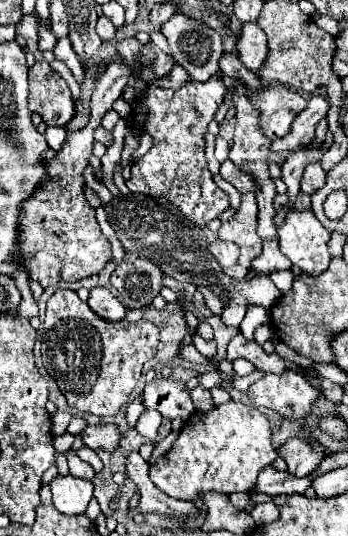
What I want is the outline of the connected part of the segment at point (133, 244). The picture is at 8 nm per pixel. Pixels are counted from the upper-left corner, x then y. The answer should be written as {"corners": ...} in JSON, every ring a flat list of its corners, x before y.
{"corners":[[118,194,112,196,108,204,104,204,108,222,116,230,122,246,126,252,134,252,140,258,146,258,154,262,164,274,172,276,178,282,194,282,210,288,224,304,224,310,220,314,222,322,228,328,238,328,248,304,258,304,270,310,274,306,274,300,282,296,282,292,274,286,270,278,252,278,252,280,236,280,222,272,220,264,214,260,214,256,208,252,208,242,204,232,188,222,180,214,180,210,170,204,166,198,154,198,144,194]]}

